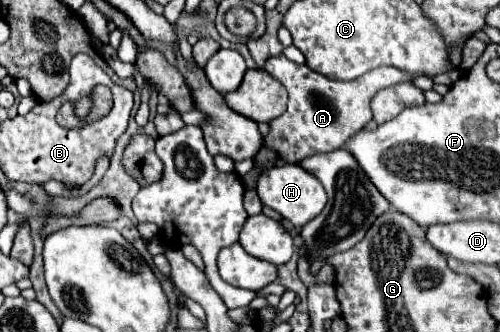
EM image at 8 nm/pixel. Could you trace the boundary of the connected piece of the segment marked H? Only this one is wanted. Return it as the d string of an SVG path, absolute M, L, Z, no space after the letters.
M282 165L264 171L258 179L256 191L264 205L278 211L284 219L292 221L296 229L302 229L308 221L318 217L326 205L326 191L322 189L322 183L314 179L308 171L304 171L300 165Z

